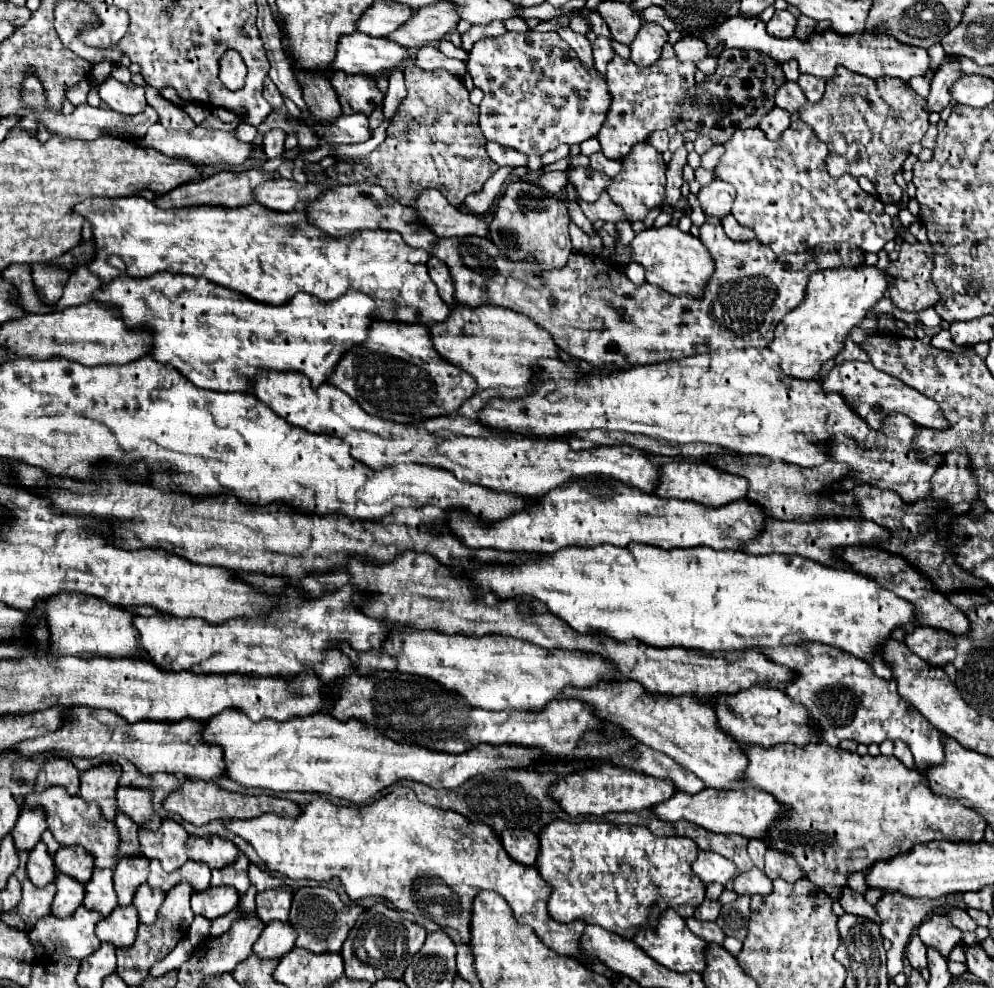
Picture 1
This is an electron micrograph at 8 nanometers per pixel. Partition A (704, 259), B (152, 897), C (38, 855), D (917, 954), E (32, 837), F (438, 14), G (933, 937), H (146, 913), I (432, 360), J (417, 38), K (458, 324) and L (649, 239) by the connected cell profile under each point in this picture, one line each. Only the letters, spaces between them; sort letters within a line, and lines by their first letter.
A L
B H
C
D
E
F J
G
I
K

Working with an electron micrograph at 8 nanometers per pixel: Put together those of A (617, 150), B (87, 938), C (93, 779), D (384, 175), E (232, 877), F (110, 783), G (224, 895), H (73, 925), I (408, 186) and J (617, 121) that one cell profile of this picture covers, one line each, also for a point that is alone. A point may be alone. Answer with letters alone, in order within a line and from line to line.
A J
B H
C F
D I
E
G

